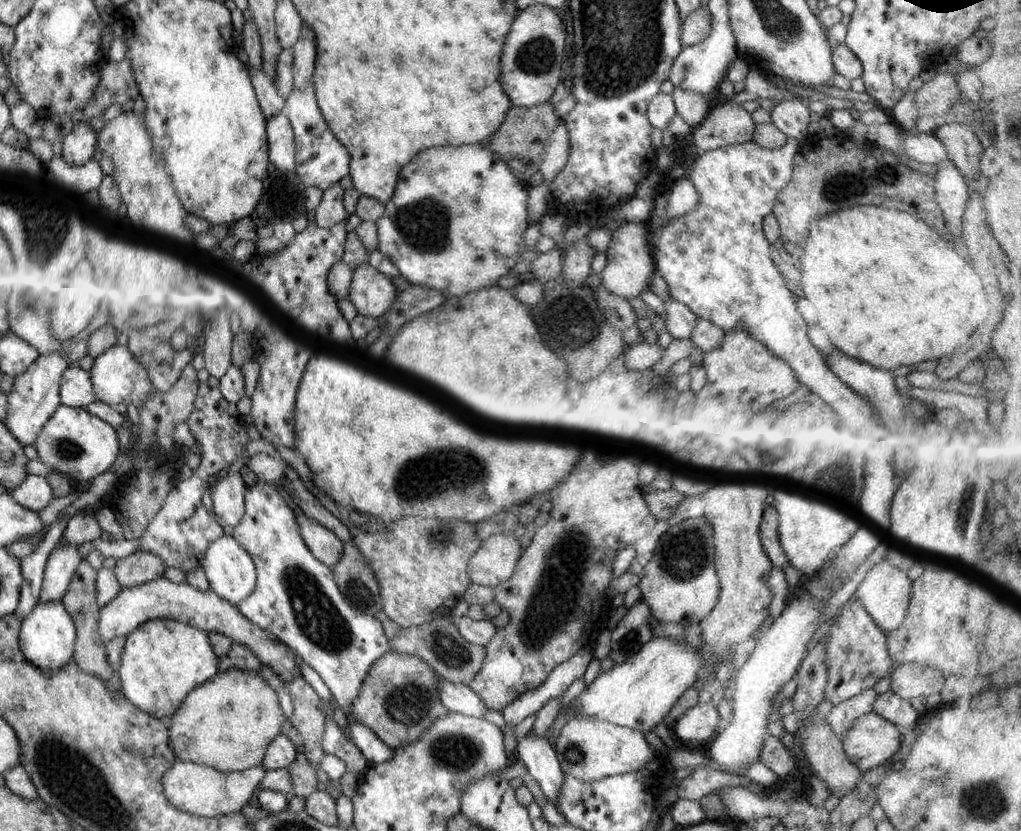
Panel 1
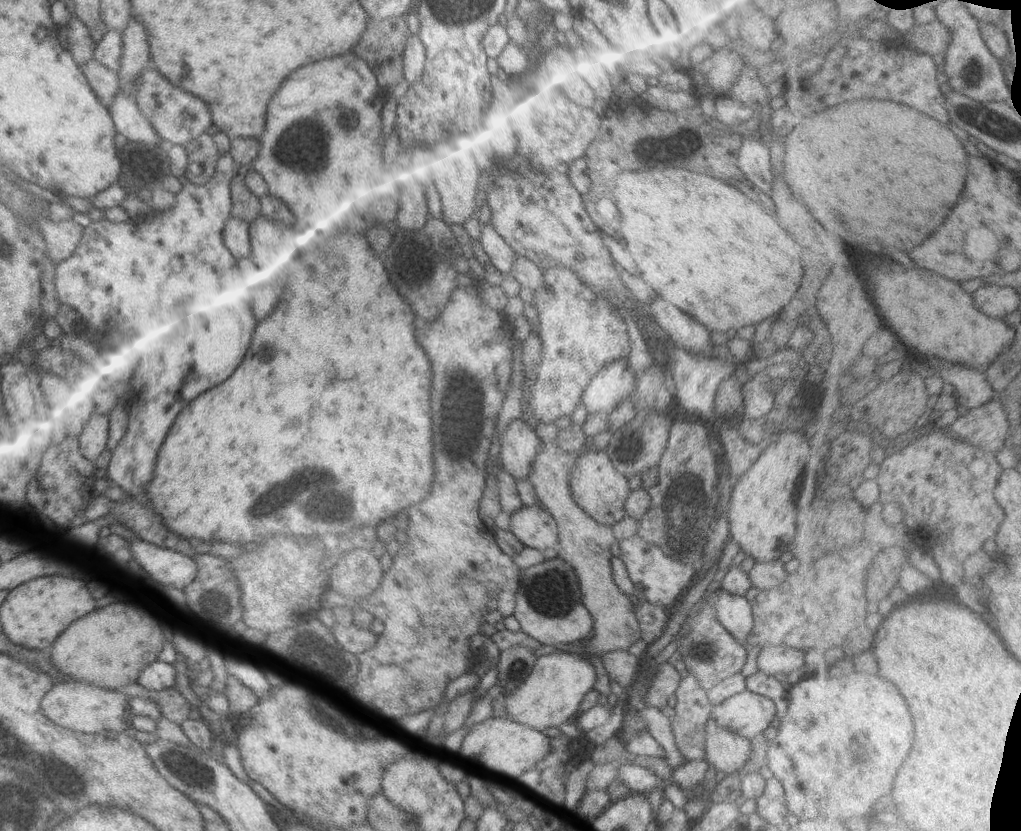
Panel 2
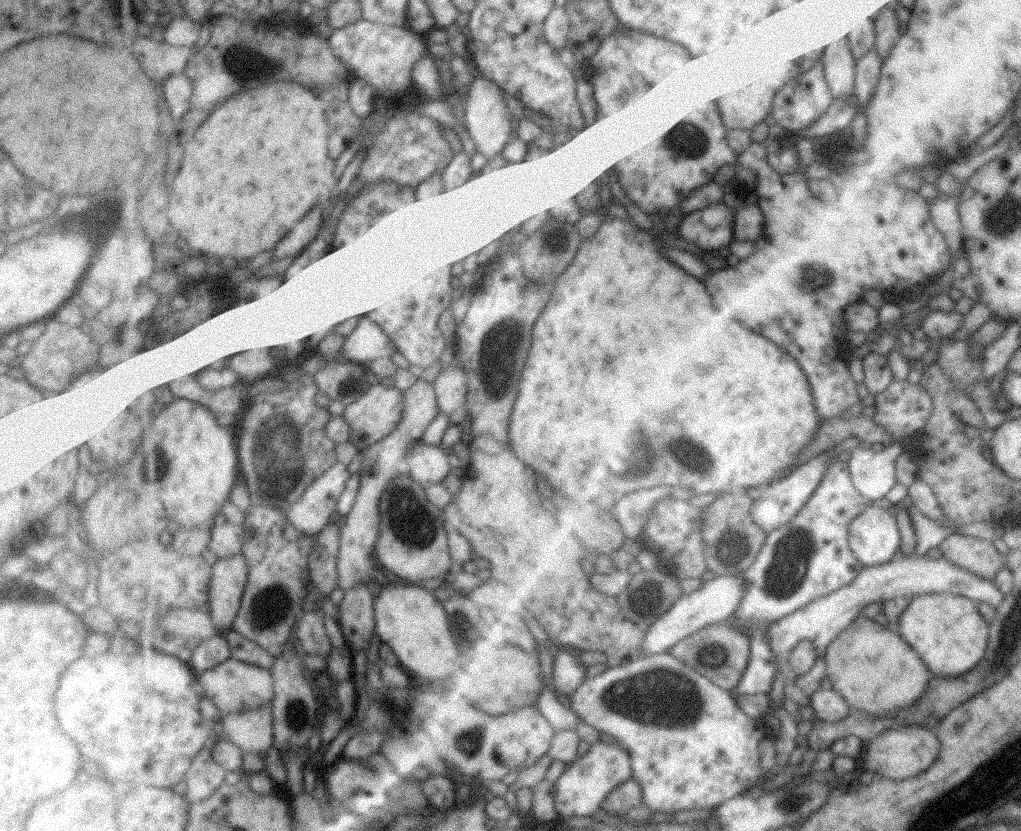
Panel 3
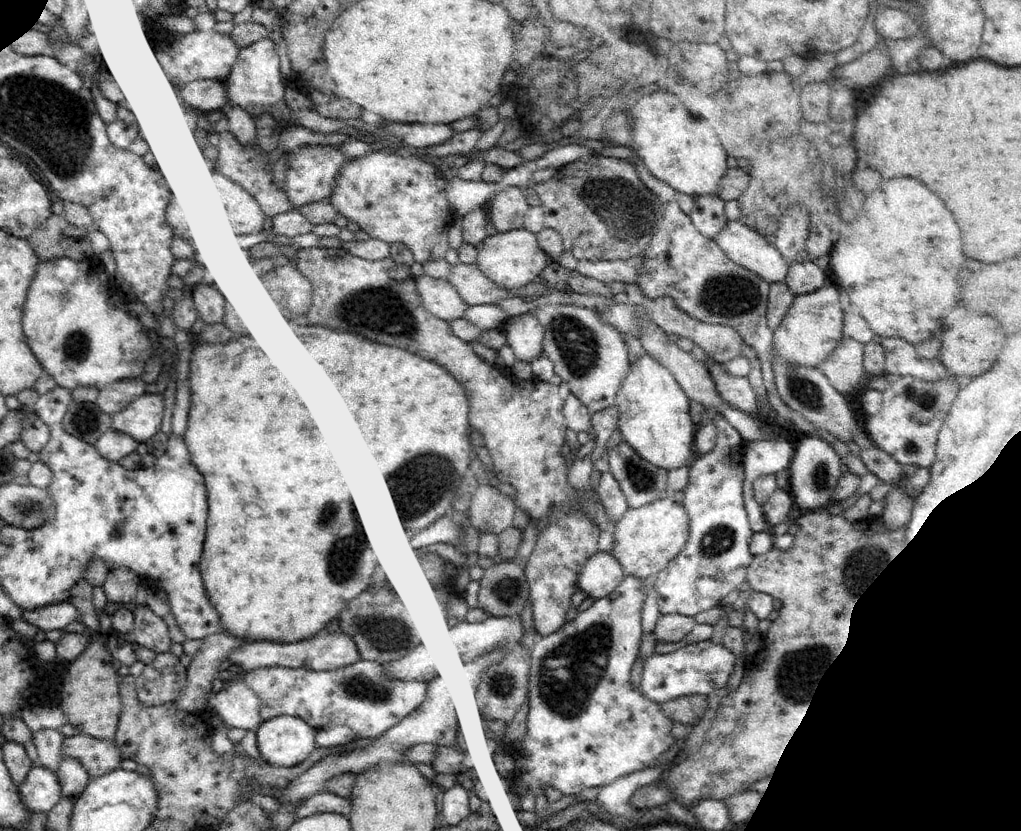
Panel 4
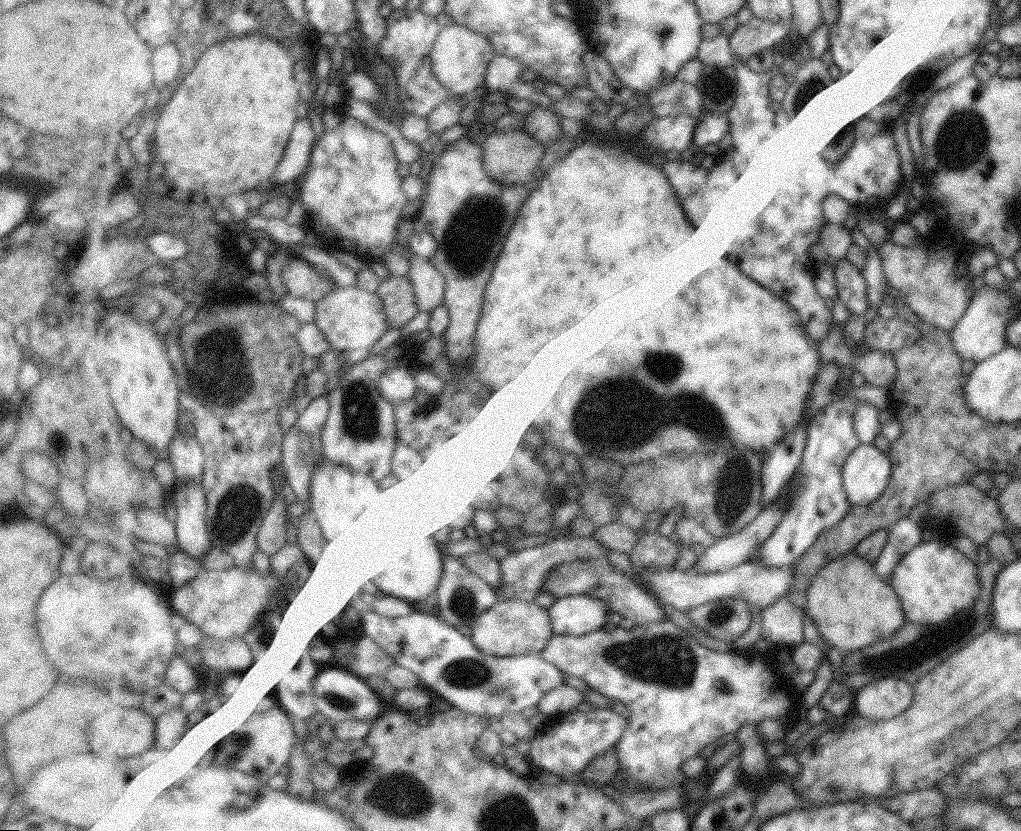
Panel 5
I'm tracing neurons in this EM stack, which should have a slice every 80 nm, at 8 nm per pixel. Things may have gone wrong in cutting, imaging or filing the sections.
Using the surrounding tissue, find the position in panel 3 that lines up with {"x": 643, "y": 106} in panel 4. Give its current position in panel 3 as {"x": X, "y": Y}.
{"x": 180, "y": 417}

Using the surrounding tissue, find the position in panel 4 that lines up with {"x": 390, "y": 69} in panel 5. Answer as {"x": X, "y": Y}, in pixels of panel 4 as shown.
{"x": 269, "y": 162}

